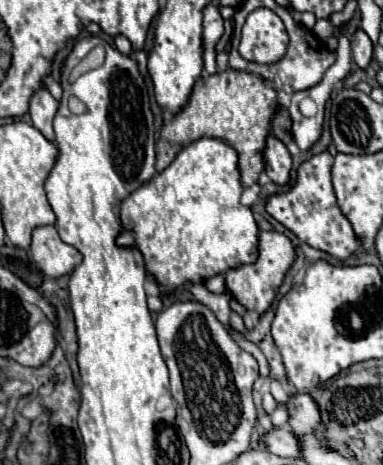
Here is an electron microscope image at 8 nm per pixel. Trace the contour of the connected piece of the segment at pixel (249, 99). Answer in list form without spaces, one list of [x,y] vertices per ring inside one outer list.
[[[227,68],[225,72],[213,76],[201,76],[187,104],[161,128],[157,142],[157,172],[165,170],[171,160],[191,142],[199,138],[219,138],[227,142],[239,154],[239,174],[241,184],[247,188],[257,182],[259,172],[263,170],[263,148],[265,136],[271,132],[271,116],[275,114],[277,92],[271,86],[265,86],[263,78],[251,72],[237,72]]]

